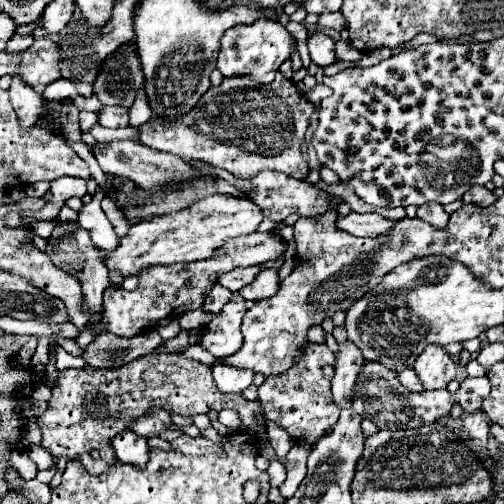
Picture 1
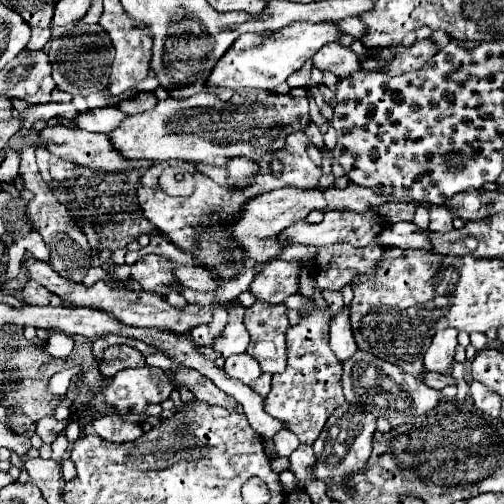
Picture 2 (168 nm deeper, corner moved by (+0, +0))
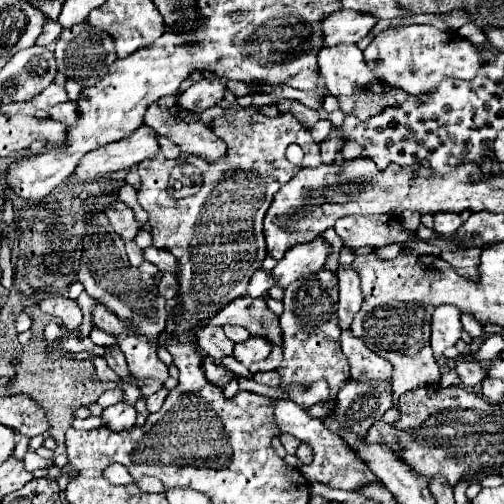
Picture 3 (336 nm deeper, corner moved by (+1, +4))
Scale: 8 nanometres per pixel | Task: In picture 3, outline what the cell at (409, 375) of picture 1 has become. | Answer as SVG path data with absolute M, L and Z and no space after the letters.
M458 362L456 374L460 376L462 384L468 386L468 388L480 384L486 378L486 372L484 372L484 368L478 362Z

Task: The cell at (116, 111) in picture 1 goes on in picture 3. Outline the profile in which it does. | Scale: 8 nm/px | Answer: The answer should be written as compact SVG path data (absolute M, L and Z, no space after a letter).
M68 100L68 102L62 102L62 104L56 104L50 112L48 112L50 118L54 120L60 120L64 122L66 126L72 126L80 120L80 114L78 114L78 108L76 108L76 102Z

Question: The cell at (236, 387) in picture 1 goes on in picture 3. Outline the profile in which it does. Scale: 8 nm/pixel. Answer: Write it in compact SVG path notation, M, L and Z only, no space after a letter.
M250 336L246 342L234 346L234 358L238 362L242 362L246 368L250 368L252 364L264 360L270 354L270 350L272 350L272 346L266 338Z

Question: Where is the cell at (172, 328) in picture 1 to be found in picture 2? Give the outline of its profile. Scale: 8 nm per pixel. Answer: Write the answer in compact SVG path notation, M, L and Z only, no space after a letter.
M27 260L25 262L25 268L27 268L27 274L31 280L39 282L41 286L45 286L47 290L51 290L53 294L57 294L59 298L63 300L69 300L73 302L75 306L97 306L99 310L103 312L109 312L113 314L115 318L119 318L121 322L129 324L129 326L143 326L143 328L163 328L163 330L173 330L173 332L191 332L195 326L199 324L207 324L211 322L211 316L213 316L213 308L215 304L211 306L197 306L197 304L187 304L185 308L173 308L165 296L161 294L151 294L151 292L131 292L131 290L113 290L109 288L107 284L103 284L101 280L95 282L93 286L85 288L83 284L77 284L77 282L69 282L65 278L61 278L49 264L45 262L39 262L39 260Z

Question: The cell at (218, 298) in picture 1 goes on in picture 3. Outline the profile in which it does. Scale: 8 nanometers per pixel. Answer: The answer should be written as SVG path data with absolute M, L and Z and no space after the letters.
M202 326L196 332L196 338L198 338L198 346L202 350L206 350L206 354L210 354L216 360L232 354L234 342L230 342L226 338L226 334L224 334L224 330L220 326Z

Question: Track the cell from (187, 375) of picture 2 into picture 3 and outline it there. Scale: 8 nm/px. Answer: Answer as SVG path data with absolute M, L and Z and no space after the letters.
M206 358L206 360L204 360L204 364L202 364L200 368L204 370L204 374L206 374L208 382L216 384L218 388L224 388L224 386L232 380L232 374L230 374L230 372L226 372L226 370L224 370L220 364L216 364L212 358Z

